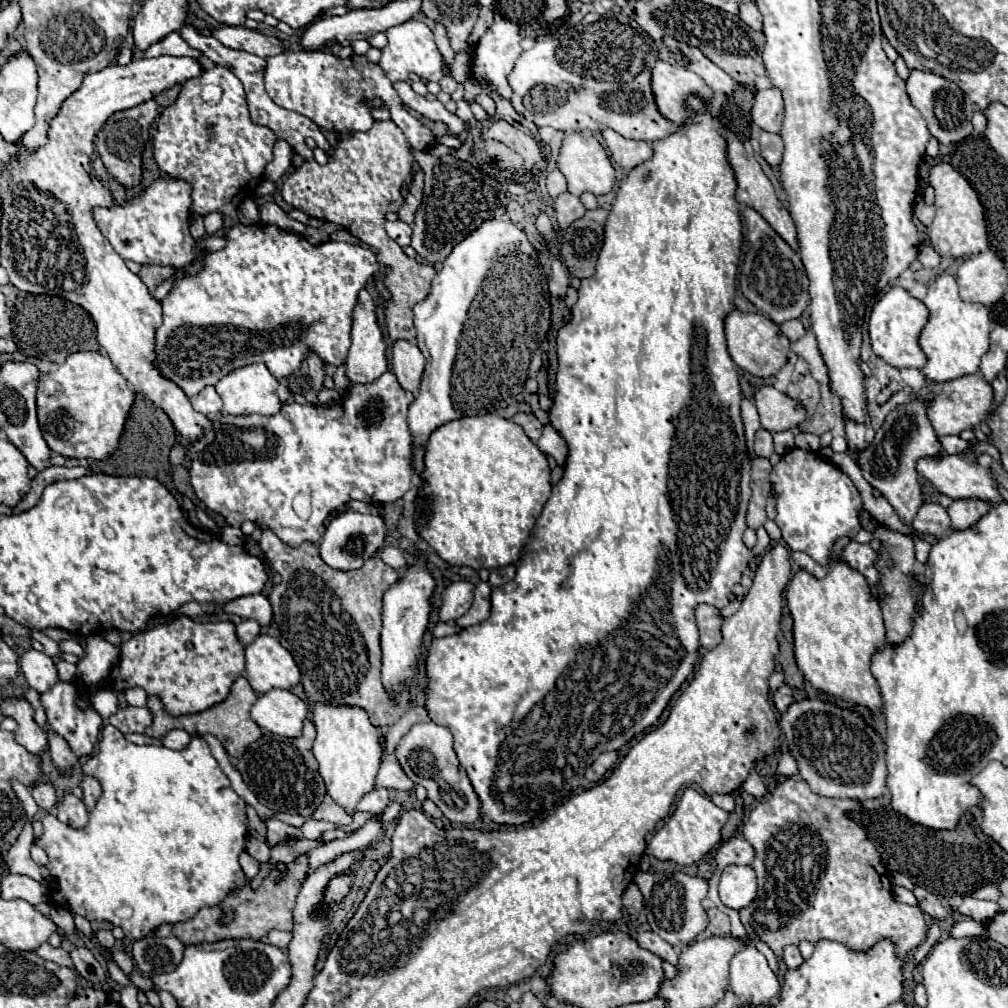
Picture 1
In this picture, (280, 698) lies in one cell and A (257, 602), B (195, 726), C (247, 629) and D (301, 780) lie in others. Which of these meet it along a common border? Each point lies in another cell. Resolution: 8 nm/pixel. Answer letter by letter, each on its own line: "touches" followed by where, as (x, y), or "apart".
A: apart
B: touches (251, 717)
C: apart
D: touches (286, 736)

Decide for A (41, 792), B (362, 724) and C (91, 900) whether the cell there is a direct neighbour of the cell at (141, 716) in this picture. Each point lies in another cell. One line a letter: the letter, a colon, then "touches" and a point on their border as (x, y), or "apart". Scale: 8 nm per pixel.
A: apart
B: apart
C: touches (115, 728)

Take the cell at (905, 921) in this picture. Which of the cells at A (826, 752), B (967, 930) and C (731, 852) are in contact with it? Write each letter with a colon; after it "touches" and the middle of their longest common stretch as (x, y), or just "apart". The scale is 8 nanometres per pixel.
A: touches (822, 794)
B: apart
C: touches (751, 846)

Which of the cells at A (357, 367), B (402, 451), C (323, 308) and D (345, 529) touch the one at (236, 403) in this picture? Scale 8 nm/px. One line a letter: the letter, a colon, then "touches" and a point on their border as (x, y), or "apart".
A: apart
B: touches (253, 413)
C: touches (248, 364)
D: apart

